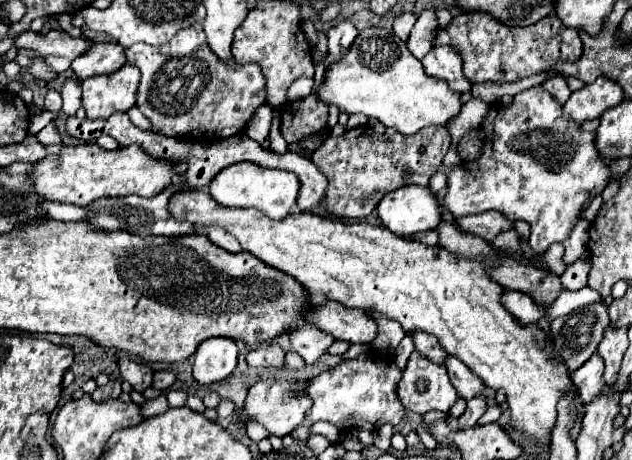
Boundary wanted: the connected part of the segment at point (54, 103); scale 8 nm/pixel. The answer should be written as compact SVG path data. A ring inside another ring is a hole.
M47 91L47 95L45 95L45 105L43 105L43 109L47 109L47 111L53 111L53 113L59 113L61 111L61 95L57 93L57 91Z

